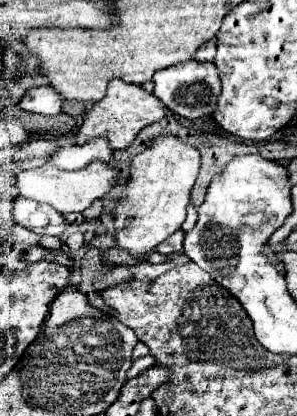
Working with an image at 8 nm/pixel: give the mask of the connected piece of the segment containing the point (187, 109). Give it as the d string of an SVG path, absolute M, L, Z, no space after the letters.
M195 60L179 62L161 72L155 72L153 82L155 82L153 96L157 96L165 104L165 108L175 112L177 116L189 120L211 116L213 104L217 104L217 92L221 92L221 82L217 82L217 70L213 68L213 64L195 62Z

